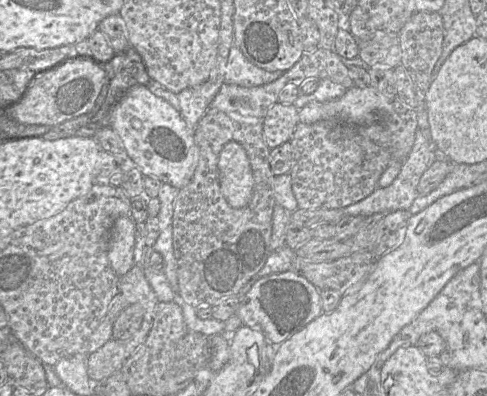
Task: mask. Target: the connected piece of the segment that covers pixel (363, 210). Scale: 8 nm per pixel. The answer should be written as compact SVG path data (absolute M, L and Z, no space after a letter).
M417 130L416 138L412 150L408 157L403 161L401 170L395 180L385 188L377 188L365 199L343 208L344 215L368 217L376 213L388 213L396 210L408 211L413 201L419 197L417 186L423 173L429 169L437 160L435 155L435 146L430 138L427 138L421 130Z

